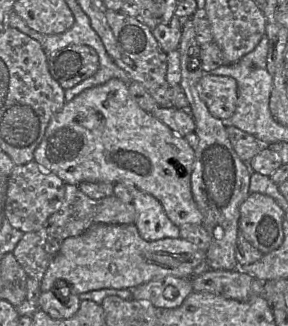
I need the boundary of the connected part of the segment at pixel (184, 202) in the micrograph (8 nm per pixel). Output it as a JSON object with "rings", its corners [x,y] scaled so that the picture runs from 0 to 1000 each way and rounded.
{"rings":[[[406,239],[306,270],[188,350],[153,420],[118,463],[118,491],[153,521],[177,525],[229,564],[285,558],[382,558],[451,564],[538,604],[566,632],[583,669],[611,690],[698,690],[705,660],[663,589],[663,537],[677,460],[642,420],[604,408],[528,347],[493,334],[458,301],[444,264]]]}

